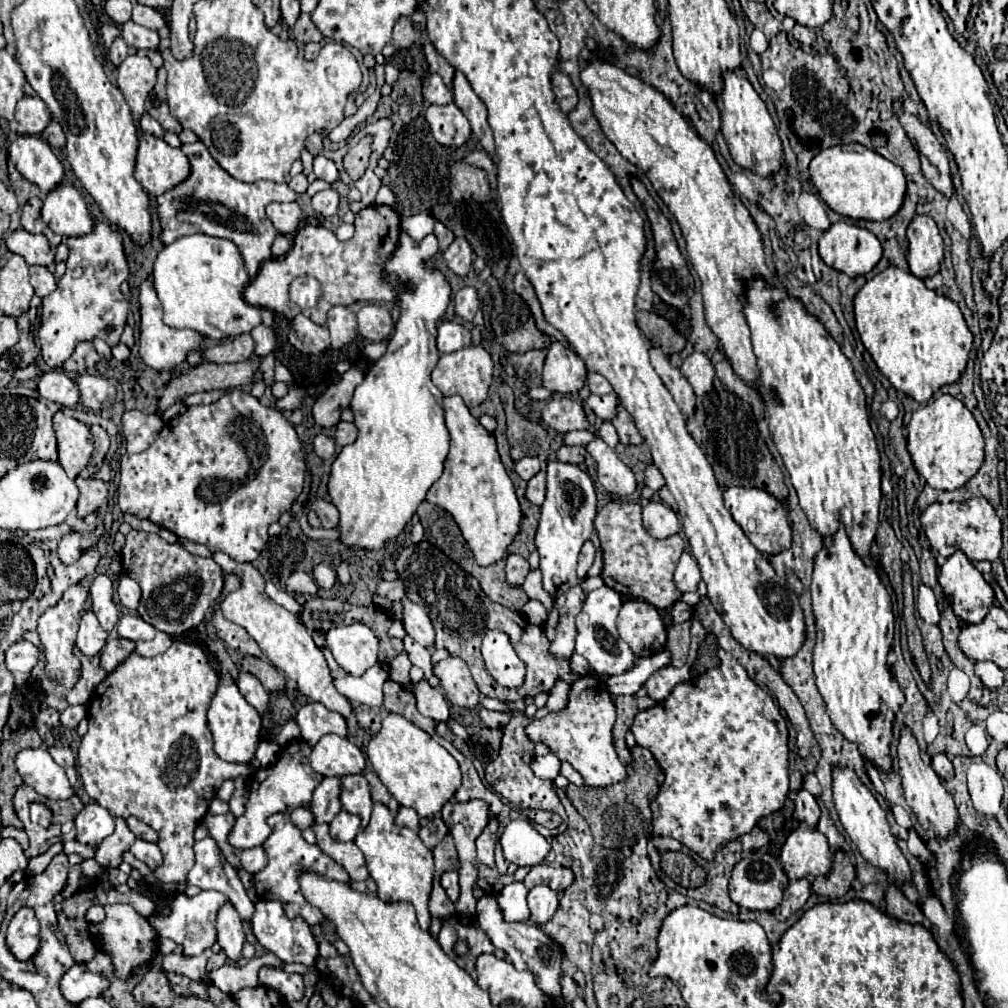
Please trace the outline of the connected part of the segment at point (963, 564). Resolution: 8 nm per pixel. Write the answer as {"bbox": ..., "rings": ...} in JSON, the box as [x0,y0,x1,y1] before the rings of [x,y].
{"bbox":[937,550,993,624],"rings":[[[957,550],[939,568],[937,576],[955,616],[967,624],[979,624],[989,608],[993,606],[993,590],[983,580],[981,572],[967,560],[967,556]]]}

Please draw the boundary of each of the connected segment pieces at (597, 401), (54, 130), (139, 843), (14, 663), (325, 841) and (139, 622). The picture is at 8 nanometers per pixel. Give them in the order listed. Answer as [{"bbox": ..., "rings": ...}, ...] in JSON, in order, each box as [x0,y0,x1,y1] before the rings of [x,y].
[{"bbox":[587,392,619,420],"rings":[[[615,392],[605,394],[605,396],[595,396],[591,394],[587,398],[587,406],[595,412],[595,416],[599,416],[601,420],[613,420],[617,416],[617,408],[619,408],[619,398]]]},{"bbox":[41,120,65,148],"rings":[[[51,120],[51,124],[43,130],[41,138],[53,148],[63,148],[65,146],[65,134],[63,134],[63,130],[61,130],[57,120]]]},{"bbox":[131,840,163,870],"rings":[[[135,840],[135,844],[131,846],[131,852],[137,860],[145,862],[153,870],[157,866],[161,866],[161,862],[163,862],[163,856],[161,856],[161,850],[157,848],[157,844],[151,844],[151,842],[145,842],[145,840]]]},{"bbox":[5,642,39,674],"rings":[[[15,642],[7,652],[5,652],[5,664],[7,670],[11,672],[25,672],[29,674],[31,668],[37,664],[39,660],[39,650],[31,644],[31,642]]]},{"bbox":[313,824,369,882],"rings":[[[315,824],[313,832],[315,832],[315,838],[317,838],[317,846],[327,856],[331,856],[337,864],[341,864],[347,870],[351,880],[359,882],[359,880],[365,880],[369,876],[365,856],[361,854],[361,850],[357,850],[355,842],[335,842],[329,836],[329,826],[327,824]]]},{"bbox":[117,614,157,640],"rings":[[[125,614],[119,624],[117,624],[117,632],[121,638],[127,638],[127,640],[151,640],[157,630],[153,626],[149,626],[143,618],[135,616],[135,614]]]}]

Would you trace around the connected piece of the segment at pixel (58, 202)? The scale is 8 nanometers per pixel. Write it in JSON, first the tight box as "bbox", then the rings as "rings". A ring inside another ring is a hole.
{"bbox":[41,182,93,238],"rings":[[[61,182],[45,196],[41,216],[43,222],[63,238],[81,236],[93,228],[85,200],[69,182]]]}

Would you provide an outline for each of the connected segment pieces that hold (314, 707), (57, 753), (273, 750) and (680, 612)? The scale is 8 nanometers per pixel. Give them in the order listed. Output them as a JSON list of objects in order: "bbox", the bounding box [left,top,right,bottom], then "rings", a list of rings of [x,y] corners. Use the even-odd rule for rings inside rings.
[{"bbox":[297,702,351,746],"rings":[[[321,702],[305,704],[297,716],[297,724],[301,726],[301,736],[309,746],[315,746],[325,734],[337,734],[343,738],[351,738],[347,720],[333,710],[327,710]]]},{"bbox":[47,746,75,768],"rings":[[[51,746],[51,748],[47,748],[47,752],[53,756],[53,760],[55,760],[59,766],[63,766],[63,768],[75,766],[75,756],[73,756],[71,748],[55,748],[55,746]]]},{"bbox":[255,742,281,768],"rings":[[[261,742],[259,748],[257,748],[257,752],[255,752],[255,758],[259,760],[259,766],[261,768],[271,766],[277,760],[279,750],[281,750],[281,746],[277,742]]]},{"bbox":[673,602,691,622],"rings":[[[677,602],[673,606],[673,622],[685,622],[691,618],[691,606],[687,606],[685,602]]]}]

